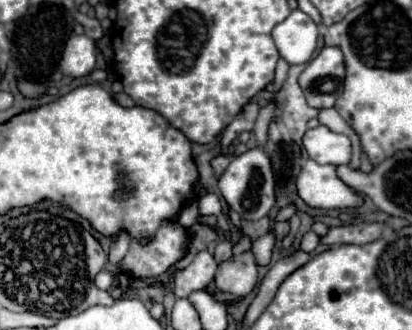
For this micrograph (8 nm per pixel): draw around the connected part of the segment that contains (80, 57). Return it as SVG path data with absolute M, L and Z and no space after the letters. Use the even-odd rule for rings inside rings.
M71 35L65 43L61 63L63 75L85 77L95 69L95 41L87 35Z

